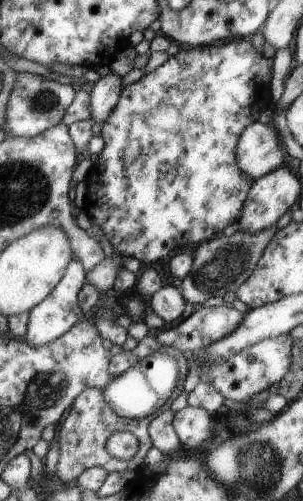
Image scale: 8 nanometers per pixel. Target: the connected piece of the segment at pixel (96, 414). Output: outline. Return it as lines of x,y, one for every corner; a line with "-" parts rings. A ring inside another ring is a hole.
86,387
71,402
66,413
58,422
55,436
59,444
59,456
55,465
54,474
61,480
62,484
68,484
88,467
100,467
107,473
114,471
119,473
122,472
122,470
138,472
144,466
144,455
151,447
151,440
147,433
147,424
160,410
141,419
119,417
117,414
114,414
114,411
106,404
101,392
100,389
-
116,431
128,431
137,438
138,450
132,458
120,460
110,456
106,452
104,443
106,439

